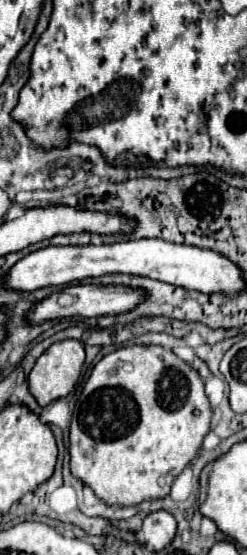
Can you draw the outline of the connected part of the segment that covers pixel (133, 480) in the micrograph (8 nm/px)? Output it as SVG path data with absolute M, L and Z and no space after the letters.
M129 345L129 347L121 347L109 355L105 355L95 367L91 377L87 379L81 397L77 401L77 407L73 411L73 421L71 421L71 439L69 439L69 455L71 455L71 473L81 479L85 485L89 485L95 495L105 501L107 505L139 505L145 499L161 499L169 495L169 487L173 483L173 479L195 459L203 437L207 435L207 431L211 429L211 405L209 399L205 395L203 389L203 379L199 377L199 373L187 365L183 359L179 359L173 351L167 351L159 345Z

